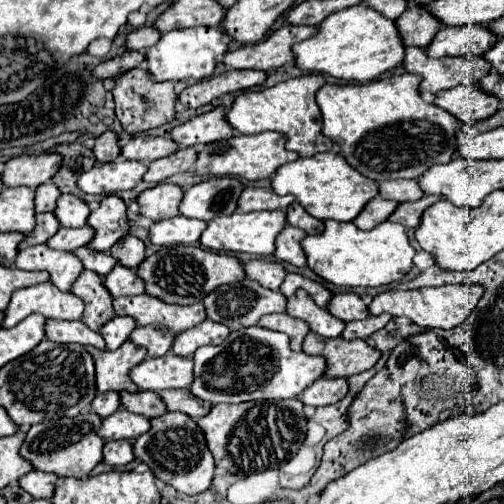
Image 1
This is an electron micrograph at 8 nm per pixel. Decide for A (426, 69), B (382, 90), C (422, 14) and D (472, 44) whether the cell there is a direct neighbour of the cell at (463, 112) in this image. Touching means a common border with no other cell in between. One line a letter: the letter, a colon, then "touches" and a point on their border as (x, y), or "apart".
A: touches (449, 88)
B: touches (448, 112)
C: apart
D: apart

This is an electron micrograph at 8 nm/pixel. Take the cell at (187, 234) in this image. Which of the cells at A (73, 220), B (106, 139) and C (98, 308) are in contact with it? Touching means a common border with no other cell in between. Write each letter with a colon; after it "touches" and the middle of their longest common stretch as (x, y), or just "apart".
A: apart
B: apart
C: apart

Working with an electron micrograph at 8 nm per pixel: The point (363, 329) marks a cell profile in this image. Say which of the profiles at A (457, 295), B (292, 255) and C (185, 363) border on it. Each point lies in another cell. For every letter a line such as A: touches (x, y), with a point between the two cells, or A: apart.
A: touches (383, 312)
B: apart
C: apart

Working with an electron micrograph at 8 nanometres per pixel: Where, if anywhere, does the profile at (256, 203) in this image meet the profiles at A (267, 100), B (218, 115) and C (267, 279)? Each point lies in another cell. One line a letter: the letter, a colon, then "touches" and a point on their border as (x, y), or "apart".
A: apart
B: apart
C: apart

